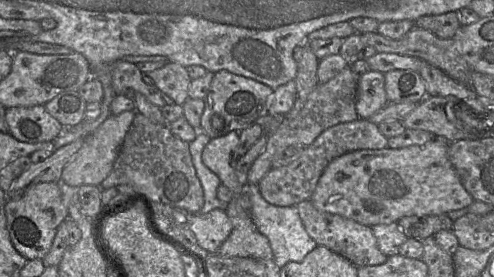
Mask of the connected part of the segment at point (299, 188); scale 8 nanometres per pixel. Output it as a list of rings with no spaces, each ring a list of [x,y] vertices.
[[[358,118],[351,122],[337,124],[324,130],[312,144],[304,147],[301,154],[292,162],[270,169],[258,182],[260,193],[272,205],[296,206],[302,201],[310,200],[323,171],[333,159],[354,150],[387,147],[388,138],[380,132],[376,124],[368,119]]]

